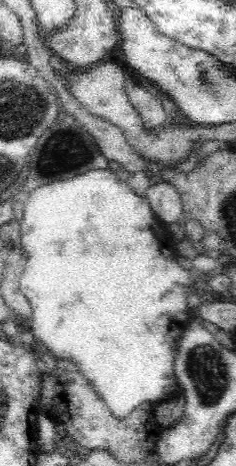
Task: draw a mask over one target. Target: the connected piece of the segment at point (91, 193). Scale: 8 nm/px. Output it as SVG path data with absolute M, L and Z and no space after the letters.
M92 169L84 175L78 175L68 181L54 181L50 185L42 185L42 187L34 189L29 195L30 197L24 203L24 213L22 213L24 217L19 222L21 245L28 251L19 284L22 294L30 302L32 325L29 330L34 337L40 339L60 360L74 361L80 374L86 376L86 379L92 384L92 388L98 392L98 396L106 402L106 406L118 420L128 417L144 402L153 402L156 405L166 398L182 395L182 389L174 373L176 355L172 355L172 345L180 339L185 325L192 319L191 308L186 303L186 291L188 291L188 287L198 285L199 279L194 271L188 273L174 261L174 255L177 254L172 251L170 239L168 239L168 243L158 241L156 233L152 231L152 227L158 223L154 220L148 198L136 195L131 187L120 181L119 177L110 169Z

